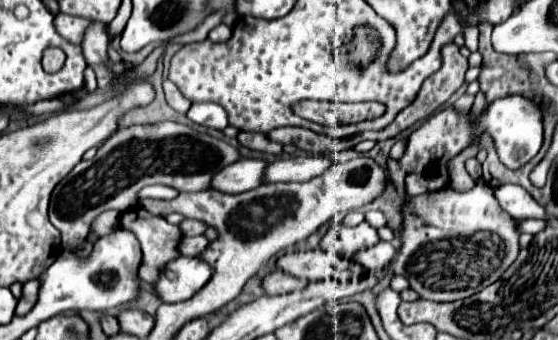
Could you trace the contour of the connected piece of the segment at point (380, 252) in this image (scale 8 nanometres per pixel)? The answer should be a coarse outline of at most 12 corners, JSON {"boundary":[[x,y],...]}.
{"boundary":[[393,243],[357,253],[351,261],[365,269],[383,269],[395,257]]}

